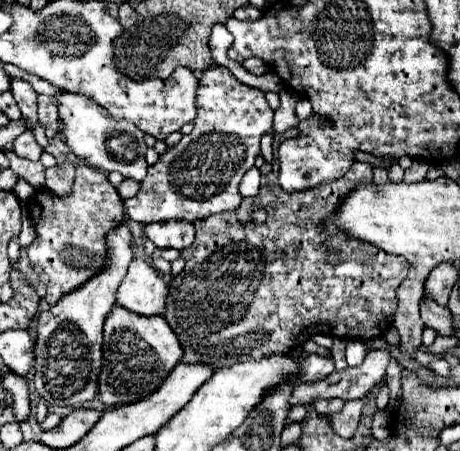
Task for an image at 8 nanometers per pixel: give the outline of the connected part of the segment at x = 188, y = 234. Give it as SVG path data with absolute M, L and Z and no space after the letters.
M176 219L166 223L148 223L146 225L146 237L158 247L158 249L184 249L194 241L194 225L192 223L178 223Z

